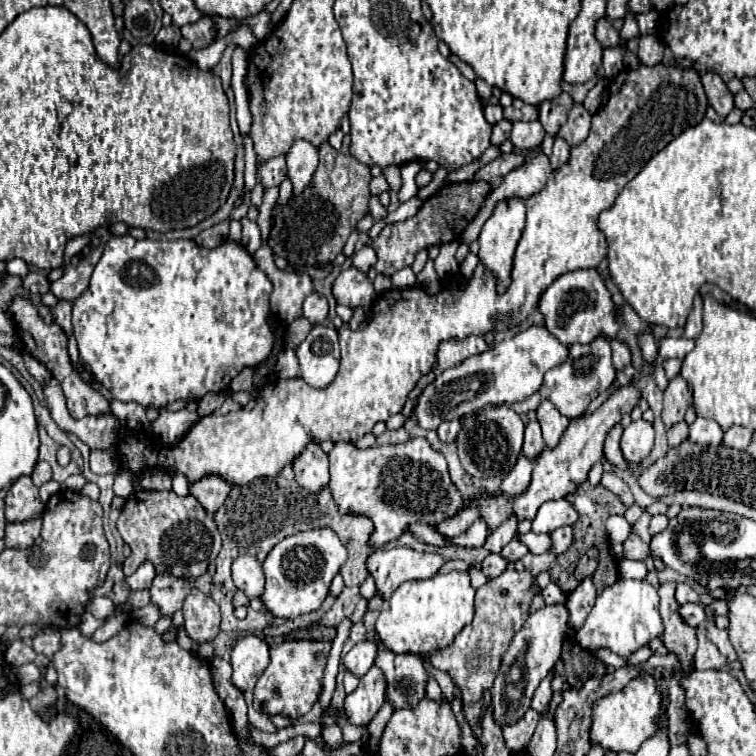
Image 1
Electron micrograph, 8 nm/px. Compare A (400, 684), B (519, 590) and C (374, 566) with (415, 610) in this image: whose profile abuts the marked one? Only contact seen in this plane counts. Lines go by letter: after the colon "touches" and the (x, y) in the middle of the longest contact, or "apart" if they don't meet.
A: touches (406, 653)
B: touches (462, 629)
C: touches (410, 580)

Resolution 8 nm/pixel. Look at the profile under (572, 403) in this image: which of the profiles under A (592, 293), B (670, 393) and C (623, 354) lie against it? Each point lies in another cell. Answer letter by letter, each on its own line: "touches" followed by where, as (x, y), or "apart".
A: touches (591, 340)
B: apart
C: touches (611, 356)

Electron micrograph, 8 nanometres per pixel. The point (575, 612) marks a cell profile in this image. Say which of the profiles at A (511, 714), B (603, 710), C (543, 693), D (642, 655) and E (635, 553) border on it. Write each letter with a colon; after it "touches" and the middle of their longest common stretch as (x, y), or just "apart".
A: touches (568, 615)
B: apart
C: apart
D: apart
E: apart

